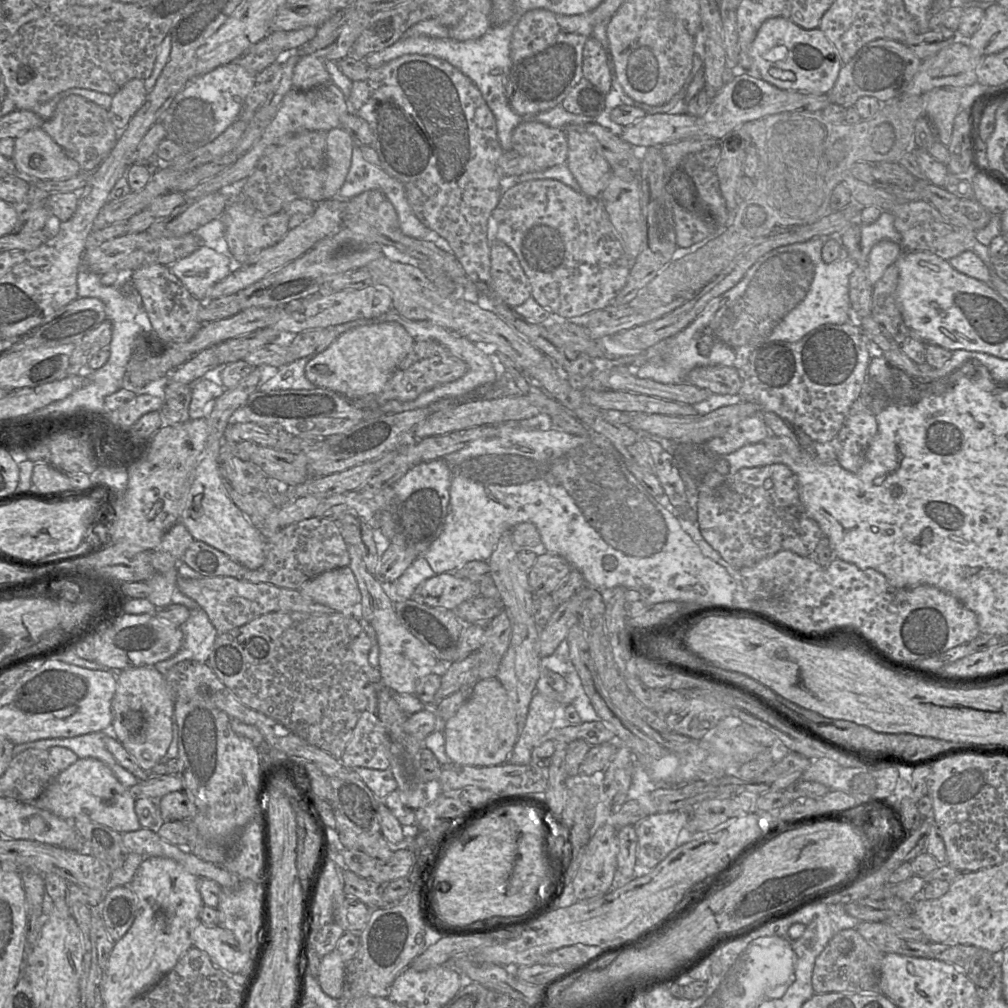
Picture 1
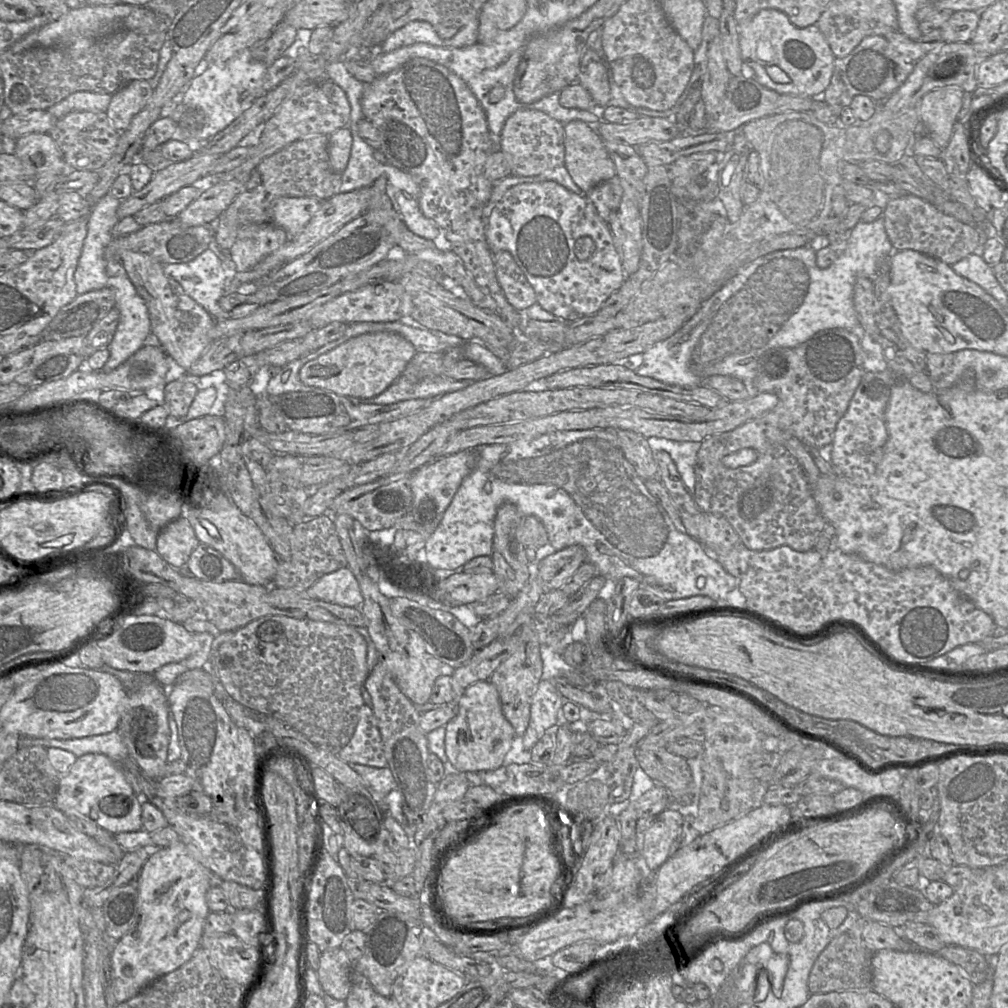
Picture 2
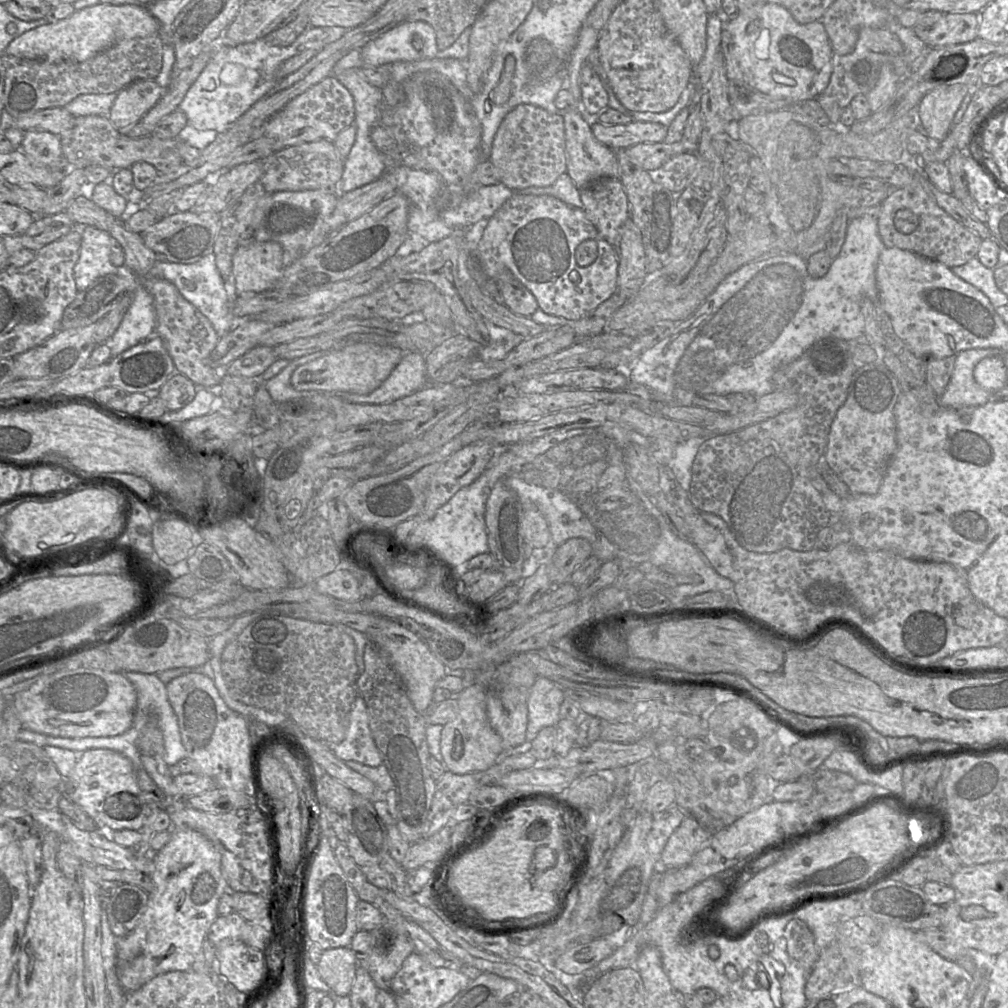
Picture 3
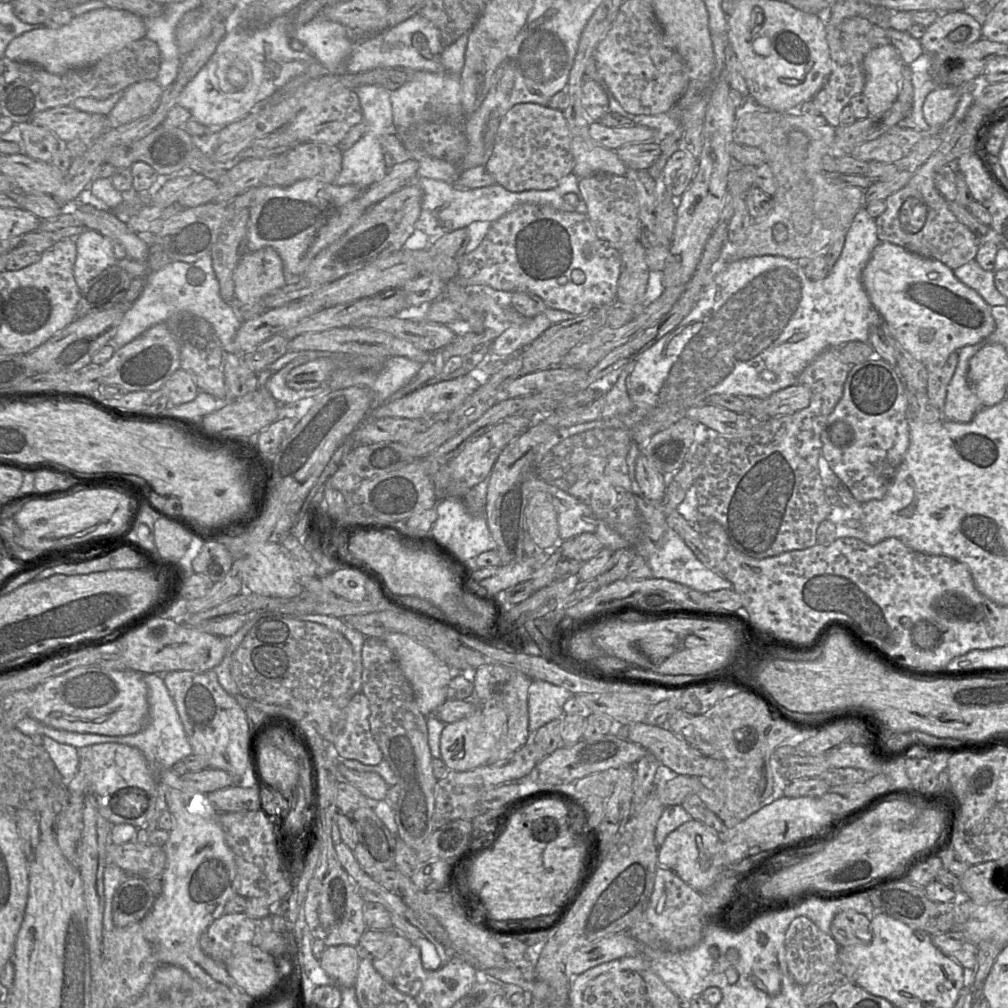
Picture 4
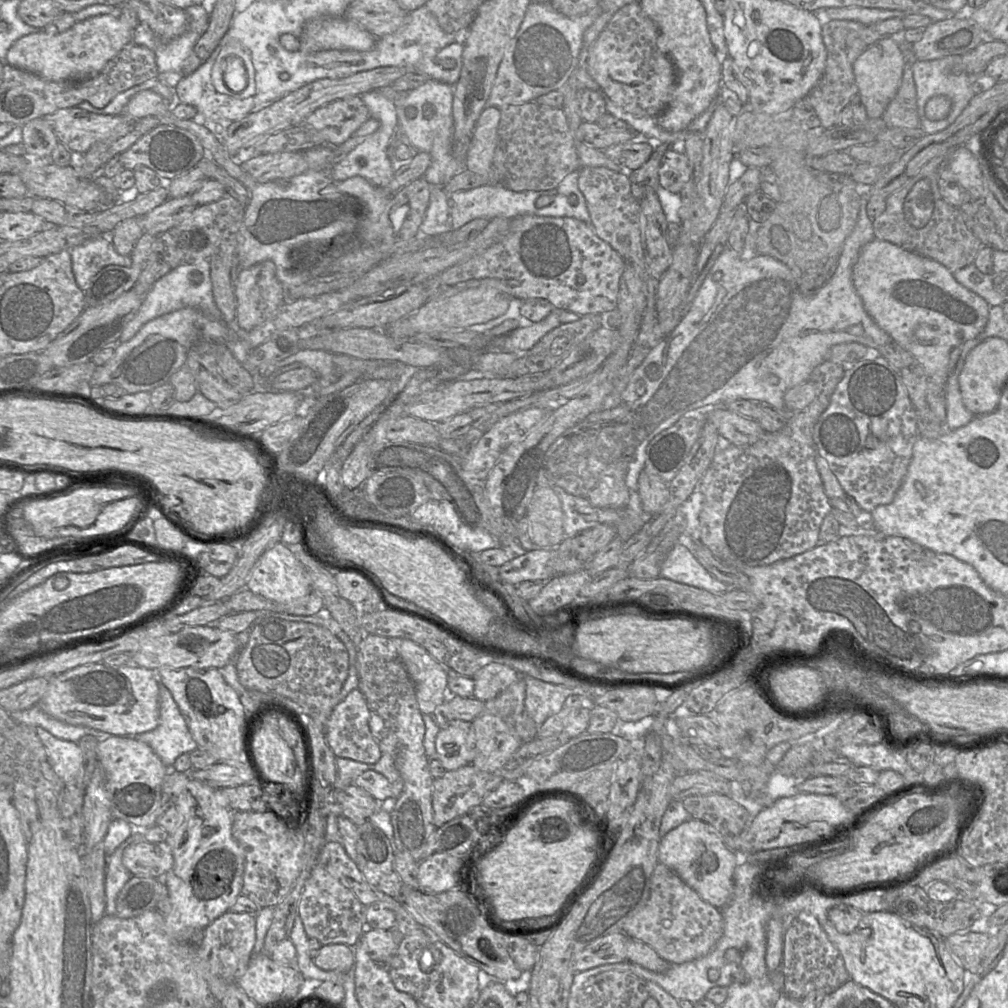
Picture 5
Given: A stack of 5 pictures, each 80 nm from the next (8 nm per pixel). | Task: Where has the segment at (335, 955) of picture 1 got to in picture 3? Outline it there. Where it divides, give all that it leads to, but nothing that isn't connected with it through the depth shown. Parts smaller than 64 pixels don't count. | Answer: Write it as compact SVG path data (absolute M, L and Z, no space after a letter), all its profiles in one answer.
M337 947L323 950L317 969L332 991L340 996L348 996L358 966L359 961L350 947Z

